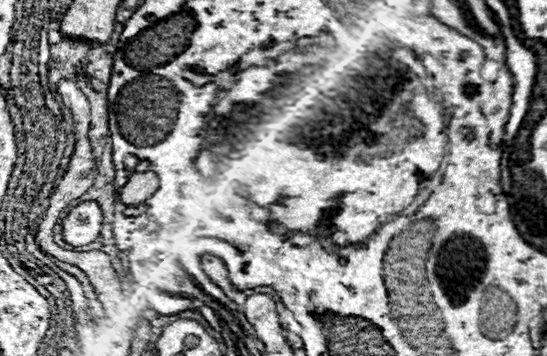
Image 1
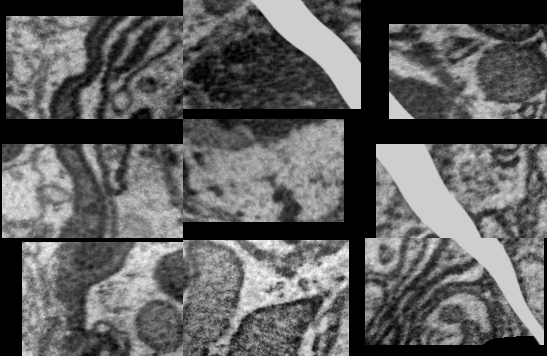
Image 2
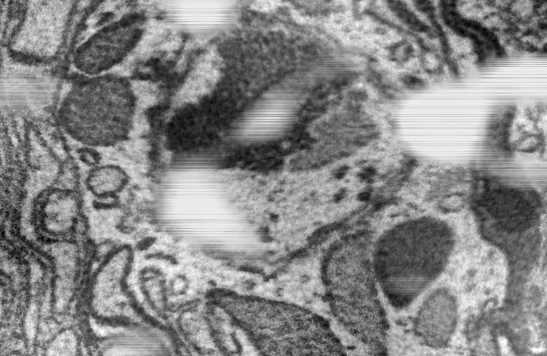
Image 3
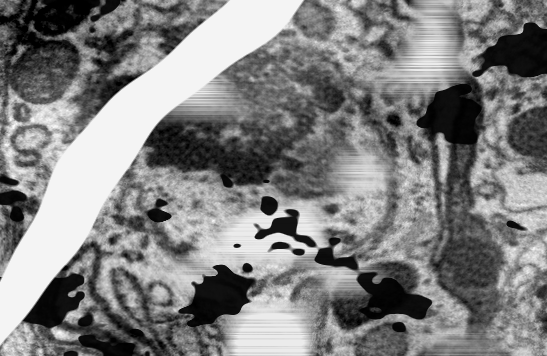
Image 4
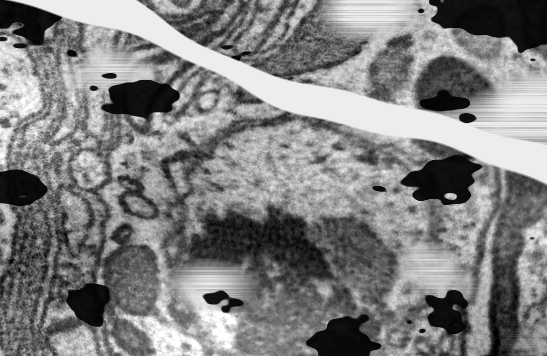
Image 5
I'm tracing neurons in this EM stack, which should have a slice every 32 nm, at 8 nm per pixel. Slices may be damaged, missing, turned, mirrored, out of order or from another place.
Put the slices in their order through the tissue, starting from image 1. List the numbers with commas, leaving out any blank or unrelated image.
1, 2, 3, 4, 5

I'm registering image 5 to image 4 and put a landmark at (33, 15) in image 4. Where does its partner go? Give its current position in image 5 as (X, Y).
(109, 336)

